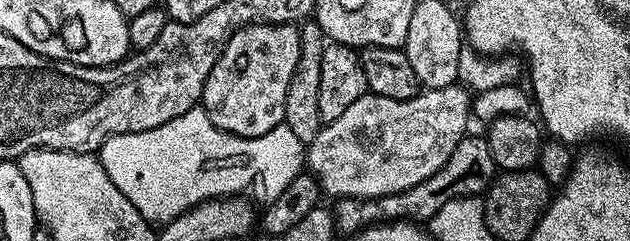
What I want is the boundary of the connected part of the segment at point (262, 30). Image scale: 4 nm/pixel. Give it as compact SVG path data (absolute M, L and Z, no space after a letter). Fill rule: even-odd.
M250 24L233 34L209 78L205 82L201 107L209 114L209 122L222 132L245 138L257 138L269 134L283 123L285 114L285 94L289 94L289 82L293 79L293 70L297 70L297 58L301 58L299 28L289 24Z

